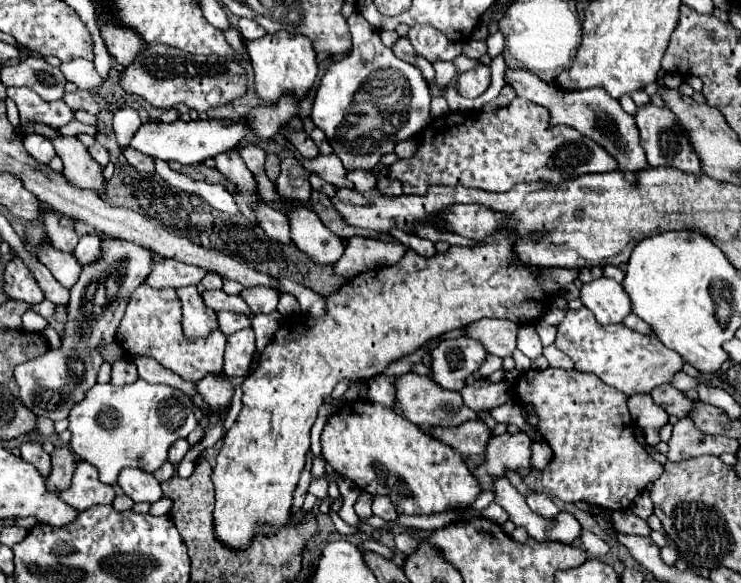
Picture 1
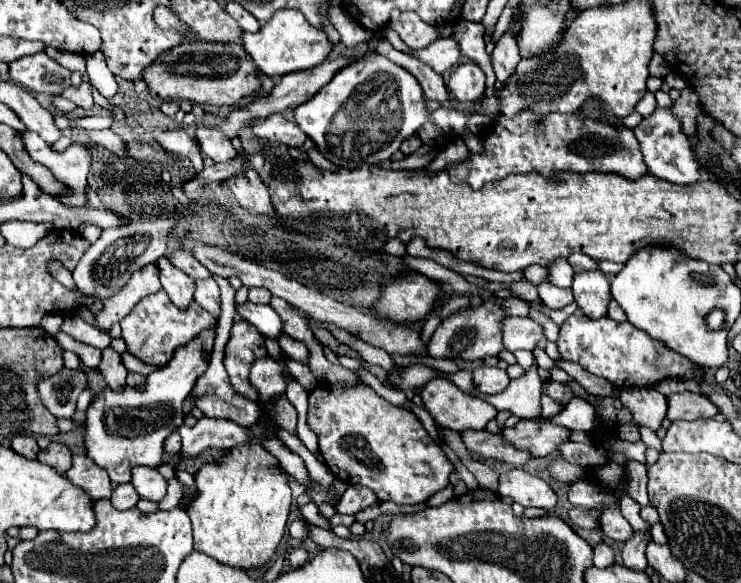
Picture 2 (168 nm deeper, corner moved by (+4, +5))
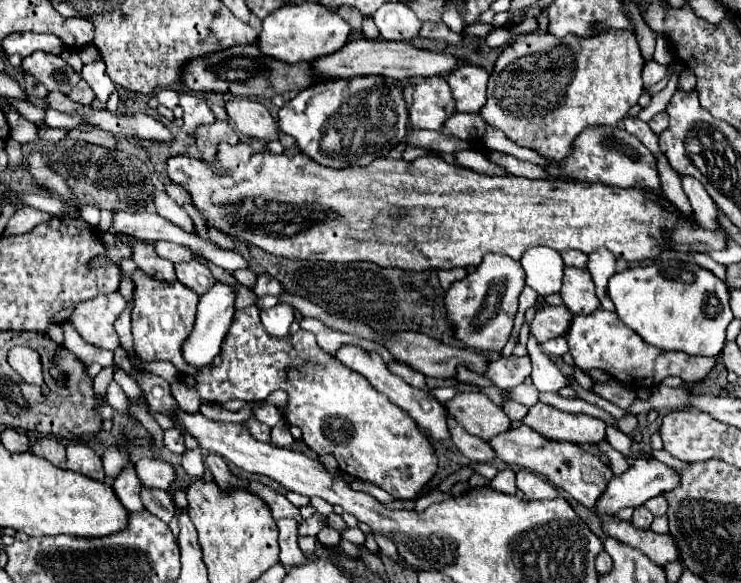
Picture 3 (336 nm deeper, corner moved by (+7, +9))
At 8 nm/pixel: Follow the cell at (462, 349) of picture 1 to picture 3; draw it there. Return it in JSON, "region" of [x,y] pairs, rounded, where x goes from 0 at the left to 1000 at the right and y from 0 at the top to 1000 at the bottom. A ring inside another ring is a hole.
{"region":[[[656,436],[648,456],[632,470],[626,480],[618,480],[607,491],[599,518],[605,532],[605,545],[610,549],[615,580],[642,600],[667,600],[675,604],[688,580],[694,542],[699,535],[699,508],[707,497],[707,463],[702,449],[675,439]],[[661,494],[661,528],[656,525]]]}

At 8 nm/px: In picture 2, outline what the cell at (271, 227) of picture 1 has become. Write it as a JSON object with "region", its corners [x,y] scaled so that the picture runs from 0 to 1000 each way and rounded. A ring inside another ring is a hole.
{"region":[[[331,292],[331,298],[309,305],[306,316],[317,333],[320,346],[325,350],[325,357],[341,360],[360,374],[371,374],[371,357],[366,353],[360,316],[355,316],[352,302],[344,292]]]}

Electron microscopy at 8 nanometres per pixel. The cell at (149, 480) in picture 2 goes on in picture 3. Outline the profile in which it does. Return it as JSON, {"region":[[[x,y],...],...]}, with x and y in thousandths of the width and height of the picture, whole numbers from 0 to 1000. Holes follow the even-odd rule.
{"region":[[[192,786],[184,792],[189,827],[200,837],[227,840],[238,827],[238,806],[229,792],[219,786]]]}

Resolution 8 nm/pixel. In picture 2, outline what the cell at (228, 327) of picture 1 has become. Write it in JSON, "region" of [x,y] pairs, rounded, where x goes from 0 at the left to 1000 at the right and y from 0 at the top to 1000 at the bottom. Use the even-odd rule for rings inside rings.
{"region":[[[287,477],[263,480],[263,487],[266,487],[266,494],[263,494],[263,518],[271,521],[282,539],[296,545],[298,511],[296,511],[296,491],[290,491],[290,480]]]}

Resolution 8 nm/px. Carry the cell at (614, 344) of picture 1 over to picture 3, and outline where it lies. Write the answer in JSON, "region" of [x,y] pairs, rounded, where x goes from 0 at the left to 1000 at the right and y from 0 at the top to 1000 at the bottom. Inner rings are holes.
{"region":[[[812,528],[794,542],[775,542],[764,583],[780,631],[810,631],[850,666],[864,666],[866,655],[869,666],[883,666],[899,645],[918,645],[923,655],[942,655],[953,648],[953,642],[969,617],[969,611],[950,614],[931,611],[923,604],[885,600],[885,593],[874,593],[861,573],[853,573],[853,566],[848,566],[848,559],[842,559],[842,552],[837,552],[837,545],[831,545],[829,535],[818,535]]]}

